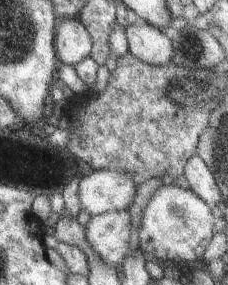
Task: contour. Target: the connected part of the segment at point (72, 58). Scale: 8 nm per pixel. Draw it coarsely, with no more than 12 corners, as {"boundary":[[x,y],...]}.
{"boundary":[[79,20],[57,21],[53,45],[58,64],[89,56],[90,35]]}

